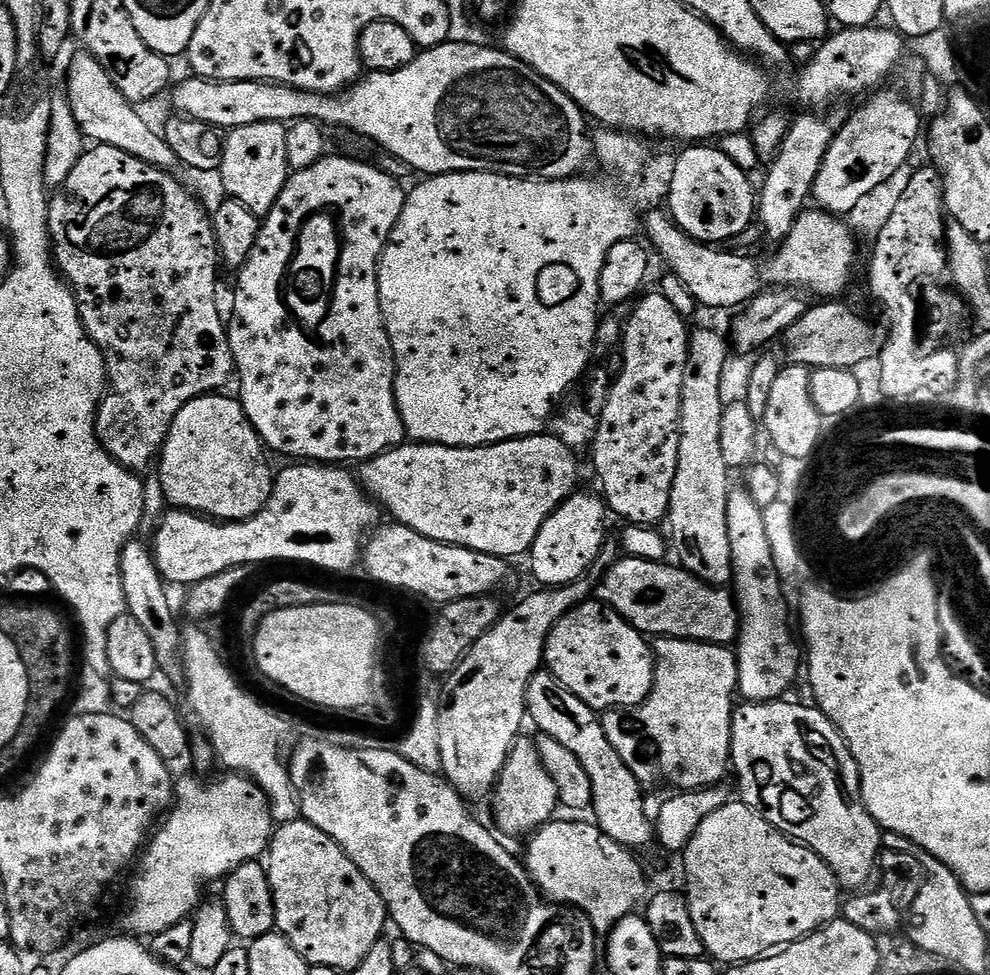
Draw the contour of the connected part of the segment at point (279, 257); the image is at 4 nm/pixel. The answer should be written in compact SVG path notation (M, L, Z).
M333 154L325 155L324 159L319 160L314 166L310 166L306 170L292 172L287 182L284 183L282 194L278 194L278 202L274 202L274 206L270 209L267 216L263 217L260 225L260 233L254 242L254 250L243 268L239 269L238 276L240 276L240 281L236 284L236 301L232 304L232 320L230 316L226 327L228 330L228 345L232 351L232 363L235 371L238 373L238 380L240 376L241 394L239 393L238 399L244 406L244 413L248 416L248 421L252 423L254 430L260 435L260 439L264 441L265 449L271 450L273 453L275 453L274 451L281 452L284 456L292 456L288 458L296 462L319 462L325 466L344 466L349 463L347 460L356 460L355 462L373 460L376 456L381 456L383 452L388 452L392 448L399 448L406 440L404 423L402 422L400 411L396 405L396 359L394 358L394 350L388 337L388 331L384 325L384 315L382 314L382 306L380 305L380 291L378 290L380 256L384 252L384 247L388 244L389 234L396 229L396 223L404 209L406 192L405 189L400 189L400 184L394 177L387 176L382 169L375 168L374 165L363 164L360 160L347 160L344 156L332 155Z

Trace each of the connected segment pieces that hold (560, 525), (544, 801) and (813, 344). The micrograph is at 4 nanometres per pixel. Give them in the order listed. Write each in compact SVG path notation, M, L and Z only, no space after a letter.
M577 490L563 500L554 514L542 522L542 530L538 530L538 538L534 538L530 549L532 572L536 575L537 585L558 588L581 579L604 550L604 519L609 519L609 516L599 495L591 496L588 492Z
M521 734L516 737L509 751L508 761L502 766L496 780L495 796L495 827L500 827L508 836L531 837L533 832L537 832L557 815L556 808L560 804L558 786L554 786L554 780L546 774L546 768L538 758L536 741L531 735L528 737L527 734Z
M820 302L817 308L809 307L802 314L802 318L798 318L798 322L794 322L794 326L790 326L785 330L782 337L782 344L788 347L787 355L790 357L792 364L803 364L809 370L817 368L846 368L849 370L859 369L859 364L864 364L872 356L872 328L855 312L852 308L847 308L844 304L836 304L840 302Z

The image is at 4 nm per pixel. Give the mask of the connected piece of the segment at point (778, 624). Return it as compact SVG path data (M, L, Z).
M729 487L726 506L726 530L730 530L730 558L732 559L732 583L736 611L740 613L740 635L734 641L738 662L738 692L745 701L754 704L768 704L771 700L787 697L796 675L802 672L802 656L796 653L792 641L792 628L788 625L788 608L784 605L785 581L775 569L774 557L766 538L764 509L760 508L747 487Z

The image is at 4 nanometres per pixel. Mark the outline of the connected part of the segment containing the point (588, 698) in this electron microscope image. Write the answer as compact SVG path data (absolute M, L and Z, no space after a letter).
M589 602L580 604L572 612L567 612L552 628L548 641L544 643L544 664L547 671L570 694L582 698L586 706L595 708L597 713L603 714L610 708L633 708L643 702L652 689L654 682L653 645L646 639L645 633L639 632L628 620L620 617L613 608L603 602Z

